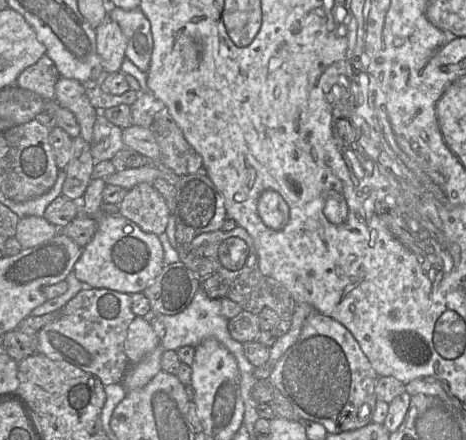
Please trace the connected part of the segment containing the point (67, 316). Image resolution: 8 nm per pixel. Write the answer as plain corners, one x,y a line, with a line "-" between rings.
83,283
83,289
61,309
60,315
38,331
37,352
63,359
76,367
100,378
104,386
122,383
129,368
125,354
128,328
136,315
132,311
131,295
106,288
92,288

